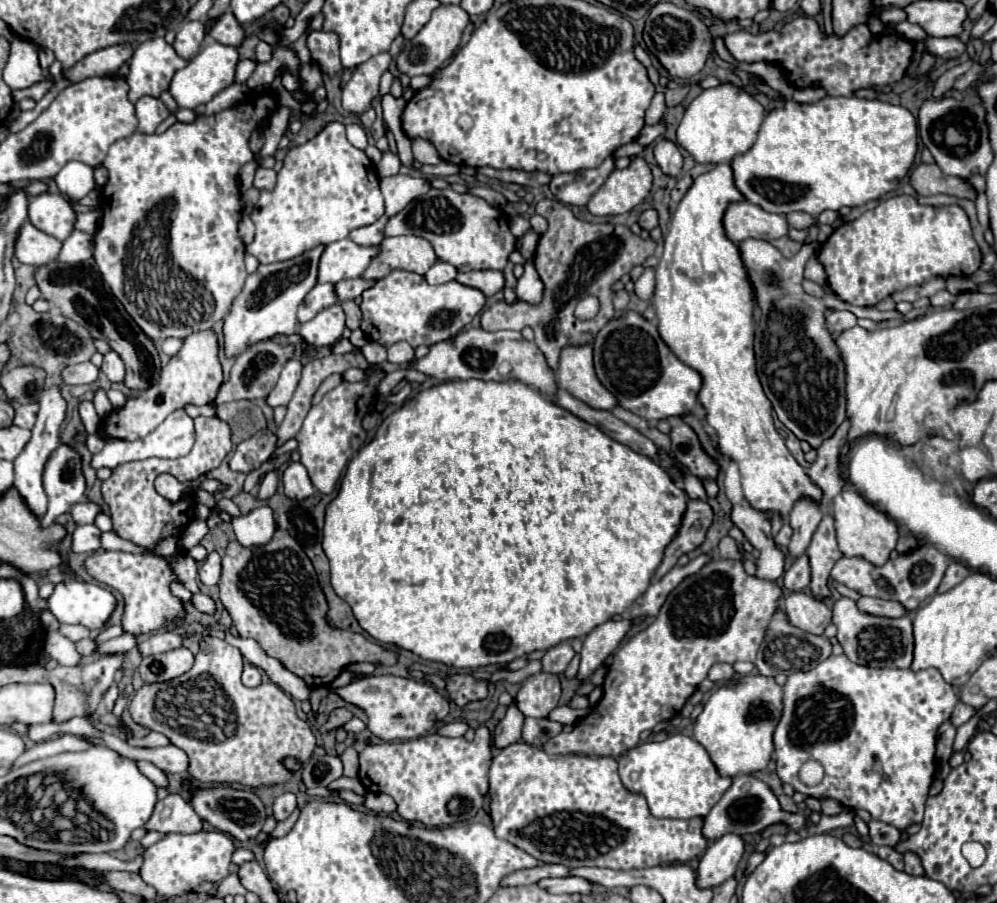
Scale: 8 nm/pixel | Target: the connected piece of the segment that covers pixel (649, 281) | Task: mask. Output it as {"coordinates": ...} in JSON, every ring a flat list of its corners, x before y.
{"coordinates":[[648,267,648,269,644,269,644,273,640,275,640,279,634,283,636,287,634,287,634,293,640,297,640,299,644,299,644,301,648,301,648,299,652,299,652,291,654,291,654,269,652,267]]}

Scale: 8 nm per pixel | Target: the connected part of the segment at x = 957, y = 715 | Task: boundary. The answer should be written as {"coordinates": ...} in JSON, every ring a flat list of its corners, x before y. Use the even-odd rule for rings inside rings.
{"coordinates":[[958,701,958,705,956,705,956,709,954,709,950,721,952,721,956,727,960,727,960,725,964,725,968,719,972,719,976,713,978,713,978,709,974,709,974,707,964,705,964,703]]}

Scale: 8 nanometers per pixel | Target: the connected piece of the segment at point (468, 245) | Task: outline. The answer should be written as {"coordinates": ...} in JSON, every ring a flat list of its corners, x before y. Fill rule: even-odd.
{"coordinates":[[430,189,426,197,414,199,406,209,388,221,386,235,418,235,428,239,438,259,454,265,458,271,504,269,510,253,516,249,516,239,510,233,508,217,500,209,496,211,496,207,490,207,480,197,456,193,452,189]]}

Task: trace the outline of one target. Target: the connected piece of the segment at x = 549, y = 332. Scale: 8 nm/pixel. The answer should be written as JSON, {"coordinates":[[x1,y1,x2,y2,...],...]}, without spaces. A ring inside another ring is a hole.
{"coordinates":[[542,199,536,203,536,213,548,221,548,231,540,237,534,267,544,283,544,299,538,305,528,305,516,301,514,305,506,305,504,301,488,307,482,313,482,329,498,331,498,329,514,329,522,331,526,325,536,333,536,345,546,355,552,369,558,365,558,353,568,343,582,345,592,343,596,333,614,317,612,307,612,285,624,275,630,273,632,267,642,265,646,257,654,255,656,243,652,239,642,239,634,235,624,225,610,223,586,223,574,217,574,213,556,199],[596,295,600,299,600,311,590,321,578,321,574,317,574,307,580,299]]}

